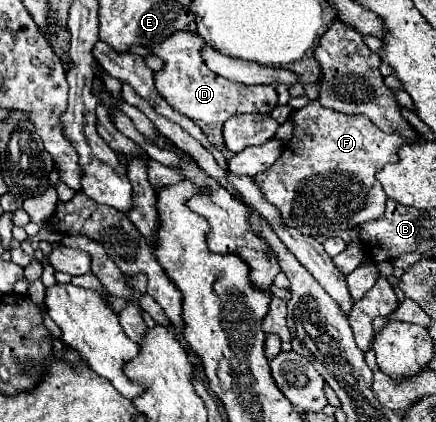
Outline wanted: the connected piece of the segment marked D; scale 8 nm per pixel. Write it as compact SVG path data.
M178 31L164 43L152 47L154 55L158 55L166 63L166 67L156 73L156 89L174 109L202 123L222 125L234 115L270 113L278 105L278 95L272 85L240 85L208 71L208 67L204 67L204 61L200 59L200 43L204 43L200 35L194 35L190 31Z

